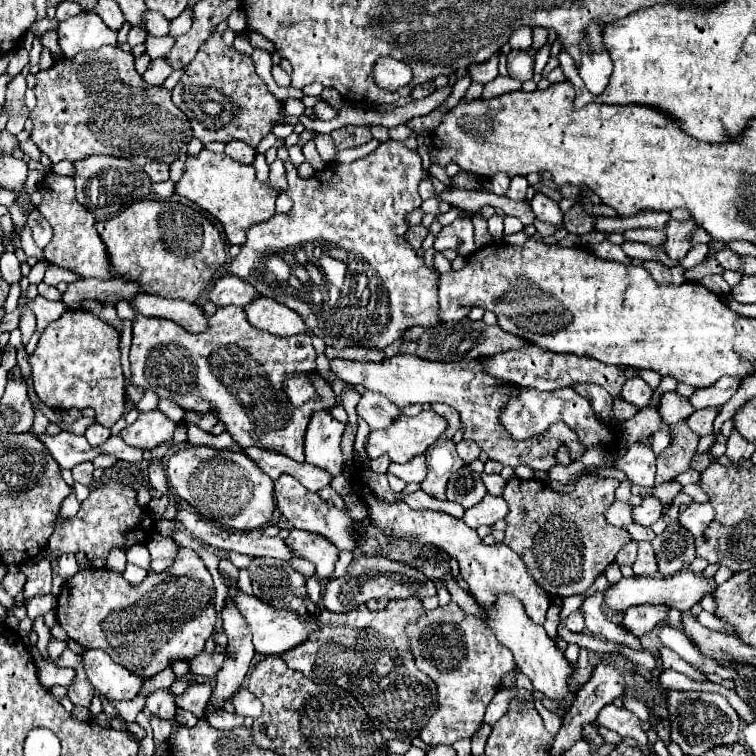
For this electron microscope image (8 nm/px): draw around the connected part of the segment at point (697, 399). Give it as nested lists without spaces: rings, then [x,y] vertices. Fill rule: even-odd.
[[[737,377],[719,379],[713,387],[697,389],[697,393],[693,397],[689,397],[689,401],[695,409],[705,409],[705,407],[711,407],[711,405],[721,407],[735,395],[735,391],[741,387],[741,381],[743,379],[737,379]]]

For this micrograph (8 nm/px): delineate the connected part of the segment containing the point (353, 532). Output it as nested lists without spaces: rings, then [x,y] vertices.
[[[281,475],[277,481],[275,481],[275,503],[277,503],[277,509],[281,511],[281,515],[295,527],[295,529],[305,529],[305,531],[311,531],[311,533],[317,533],[317,535],[323,535],[325,539],[329,539],[337,549],[341,551],[355,551],[357,549],[357,543],[359,543],[359,521],[355,521],[349,511],[345,509],[337,509],[337,507],[329,507],[321,497],[319,493],[311,493],[307,491],[305,487],[301,487],[301,483],[297,479],[293,479],[291,475]]]

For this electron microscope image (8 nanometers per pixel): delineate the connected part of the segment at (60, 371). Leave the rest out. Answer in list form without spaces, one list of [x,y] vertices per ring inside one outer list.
[[[67,309],[57,323],[51,323],[39,339],[37,351],[31,355],[31,371],[35,379],[37,397],[53,409],[95,409],[97,423],[111,427],[121,419],[125,411],[125,377],[121,371],[121,353],[119,353],[119,335],[95,317],[91,311],[73,311]]]

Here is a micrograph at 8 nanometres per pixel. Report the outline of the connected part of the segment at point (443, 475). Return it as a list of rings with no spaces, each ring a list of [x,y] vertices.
[[[451,439],[437,441],[433,447],[429,447],[425,455],[429,471],[427,479],[421,483],[421,489],[435,499],[445,499],[445,487],[449,475],[463,465],[463,461],[455,453],[455,443]]]

